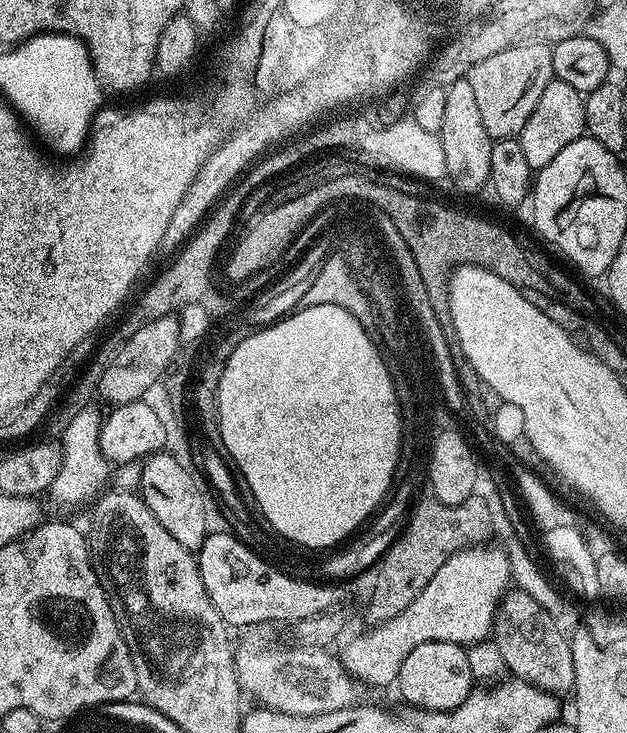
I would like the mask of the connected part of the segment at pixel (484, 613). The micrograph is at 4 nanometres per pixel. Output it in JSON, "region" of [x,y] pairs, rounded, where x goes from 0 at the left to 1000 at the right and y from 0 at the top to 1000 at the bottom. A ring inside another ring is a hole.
{"region":[[[778,746],[740,748],[711,761],[695,782],[683,787],[673,810],[635,843],[622,843],[622,849],[565,869],[539,895],[563,928],[593,939],[624,940],[641,914],[641,903],[673,876],[724,876],[735,881],[774,877],[786,861],[791,834],[817,797],[809,752],[802,746]]]}

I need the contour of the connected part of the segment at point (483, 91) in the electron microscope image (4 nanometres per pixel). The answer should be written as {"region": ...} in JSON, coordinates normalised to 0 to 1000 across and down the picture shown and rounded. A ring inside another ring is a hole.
{"region":[[[877,60],[813,63],[812,67],[794,68],[748,94],[743,108],[756,121],[769,172],[775,172],[778,187],[788,194],[828,187],[845,156],[852,156],[852,145],[858,145],[858,134],[864,134],[864,123],[871,123],[882,106]]]}

